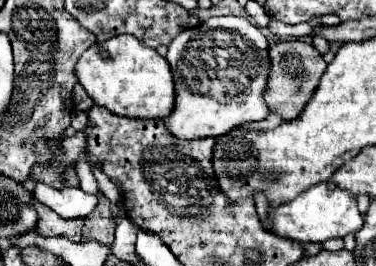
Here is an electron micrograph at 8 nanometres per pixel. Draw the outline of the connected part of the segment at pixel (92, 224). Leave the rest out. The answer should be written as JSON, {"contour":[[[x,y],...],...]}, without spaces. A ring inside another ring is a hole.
{"contour":[[[100,193],[98,209],[90,217],[86,217],[84,225],[84,241],[98,239],[104,243],[104,237],[108,237],[108,231],[114,231],[114,221],[110,215],[110,201]]]}

